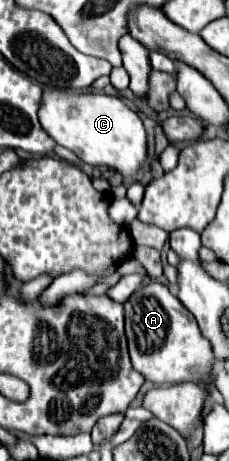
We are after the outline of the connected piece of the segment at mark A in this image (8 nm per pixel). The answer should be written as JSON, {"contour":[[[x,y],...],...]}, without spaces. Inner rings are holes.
{"contour":[[[161,283],[139,287],[125,301],[125,333],[133,367],[157,385],[175,385],[183,381],[199,383],[213,371],[213,353],[209,341],[201,335],[193,315]]]}

